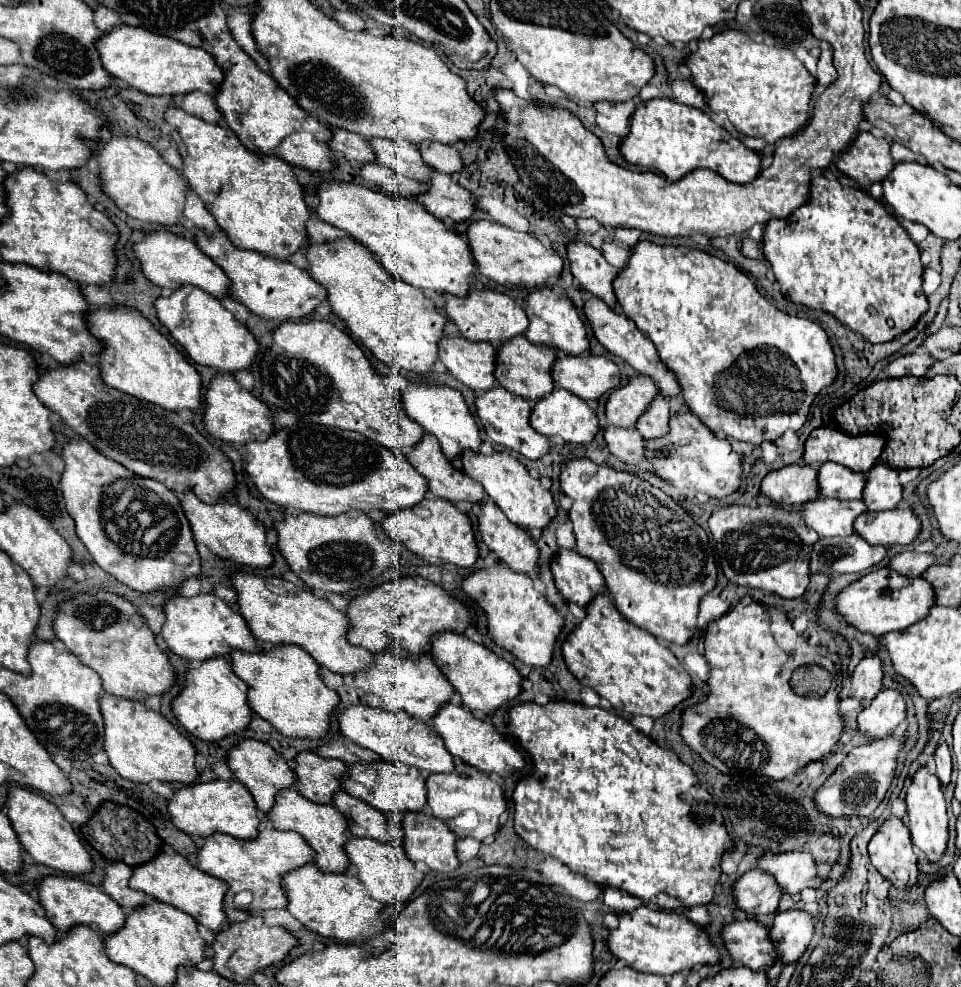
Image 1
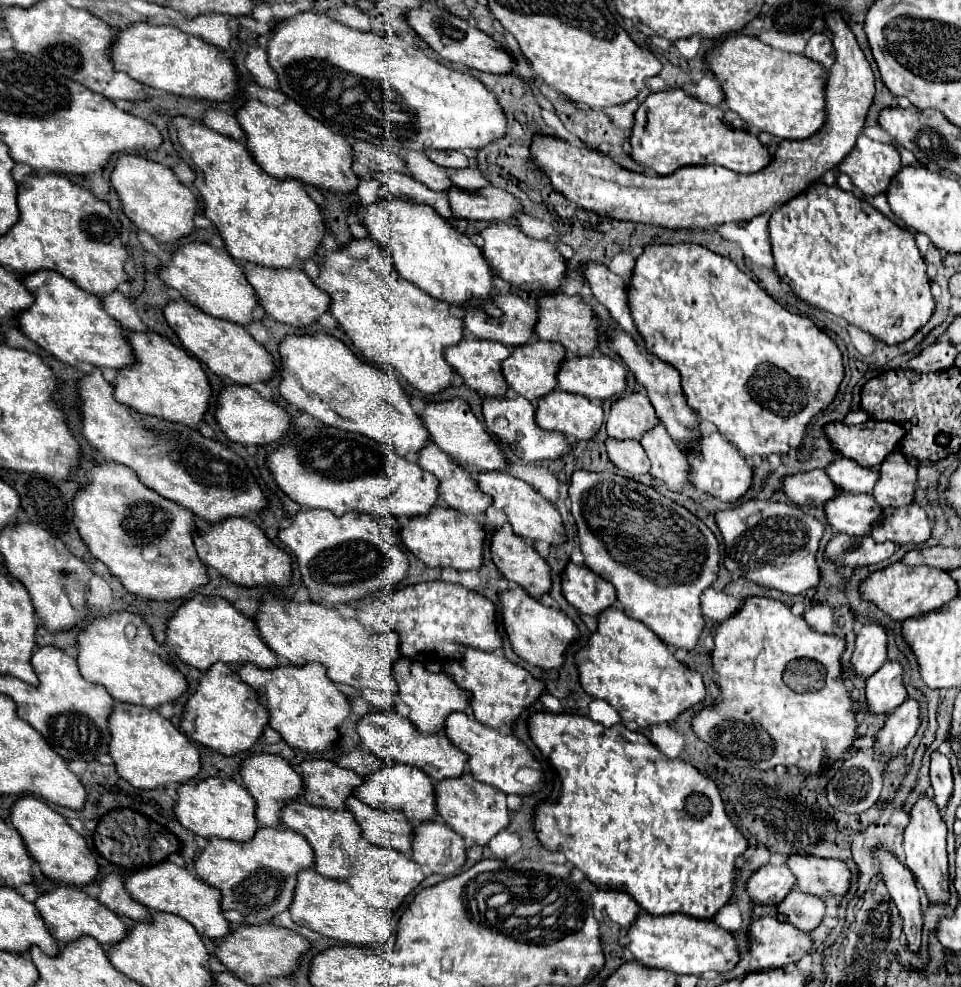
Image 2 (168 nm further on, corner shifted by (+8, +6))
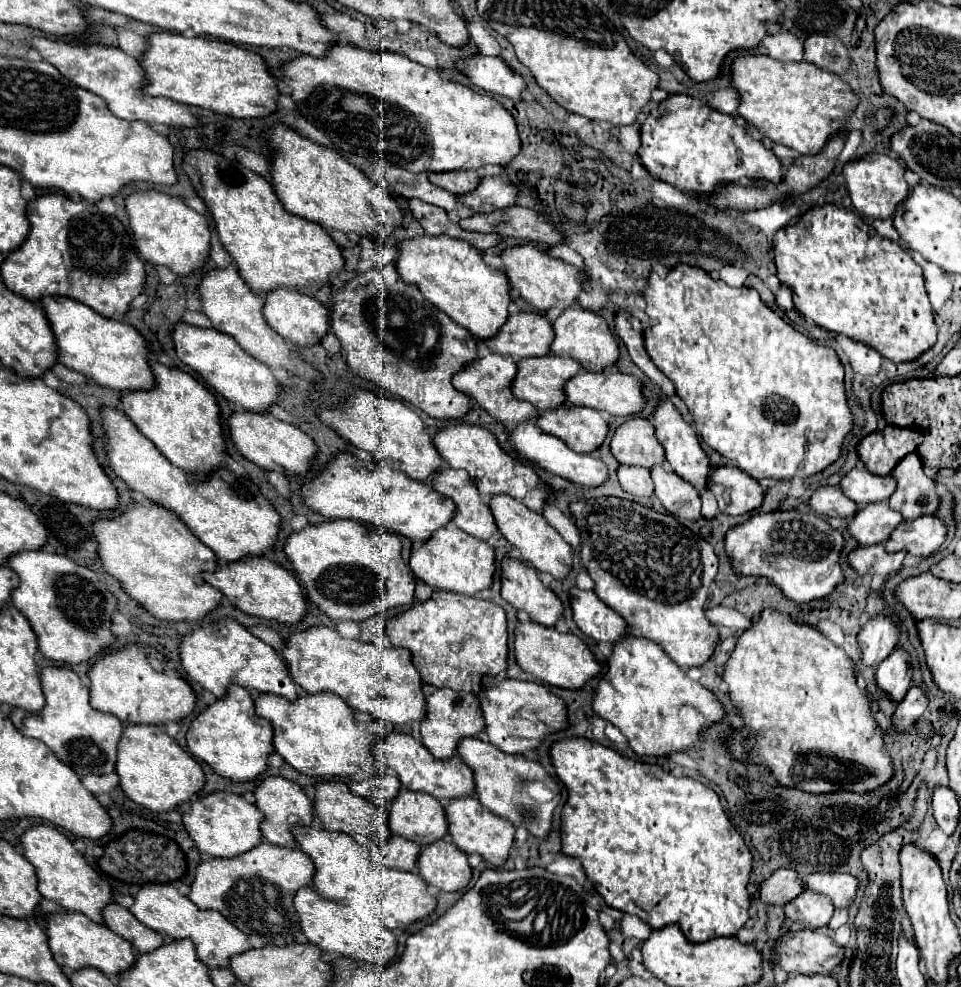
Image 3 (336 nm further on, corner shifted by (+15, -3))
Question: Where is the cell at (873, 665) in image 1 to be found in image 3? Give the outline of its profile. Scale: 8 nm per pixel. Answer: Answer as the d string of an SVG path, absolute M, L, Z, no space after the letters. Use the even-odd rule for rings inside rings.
M871 618L863 630L857 634L857 642L861 648L861 660L867 668L879 666L897 644L899 632L887 618Z

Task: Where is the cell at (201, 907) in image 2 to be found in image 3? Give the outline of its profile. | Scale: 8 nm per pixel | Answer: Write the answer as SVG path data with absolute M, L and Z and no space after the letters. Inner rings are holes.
M145 884L135 894L135 904L129 912L147 928L163 934L165 938L189 938L195 944L197 956L213 968L227 968L227 962L233 954L249 950L247 936L227 922L217 910L201 910L187 896L183 896L173 884Z

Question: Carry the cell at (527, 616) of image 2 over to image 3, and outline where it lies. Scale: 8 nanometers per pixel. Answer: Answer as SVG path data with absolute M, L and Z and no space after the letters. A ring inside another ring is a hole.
M519 620L513 634L515 634L515 658L521 670L533 674L535 678L547 684L577 690L583 688L583 684L599 672L599 664L591 654L591 650L571 632L557 632L555 628L541 626L533 620L529 622Z

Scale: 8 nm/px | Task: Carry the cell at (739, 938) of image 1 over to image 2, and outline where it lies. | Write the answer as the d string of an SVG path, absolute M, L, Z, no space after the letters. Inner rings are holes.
M760 917L750 925L750 953L762 969L780 969L798 963L812 949L812 935L776 917Z

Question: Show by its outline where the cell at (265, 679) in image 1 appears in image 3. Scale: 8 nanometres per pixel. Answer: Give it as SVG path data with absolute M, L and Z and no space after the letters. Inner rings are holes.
M333 692L301 694L297 700L287 700L275 694L259 694L255 698L255 710L273 724L275 750L301 774L321 778L353 776L367 780L381 768L371 752L373 742L359 742L361 734L355 726L353 708L349 708Z

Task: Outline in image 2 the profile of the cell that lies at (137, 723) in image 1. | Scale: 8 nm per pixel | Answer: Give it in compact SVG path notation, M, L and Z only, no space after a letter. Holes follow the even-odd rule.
M114 703L114 711L108 721L112 741L110 757L116 763L118 775L136 789L160 789L168 783L188 783L200 773L200 753L190 739L180 733L168 719L156 709L144 709L128 703Z

